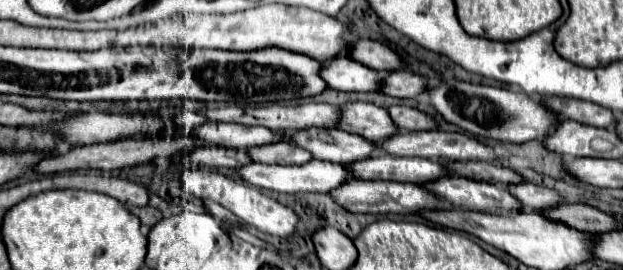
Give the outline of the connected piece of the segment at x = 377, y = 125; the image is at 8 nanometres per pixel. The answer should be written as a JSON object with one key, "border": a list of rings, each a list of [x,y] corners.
{"border":[[[350,102],[344,104],[342,110],[346,110],[346,114],[342,114],[340,128],[354,132],[370,142],[384,142],[400,132],[386,108],[374,106],[370,102]]]}

